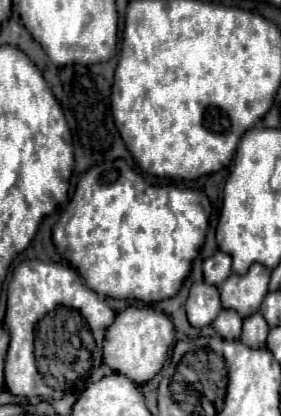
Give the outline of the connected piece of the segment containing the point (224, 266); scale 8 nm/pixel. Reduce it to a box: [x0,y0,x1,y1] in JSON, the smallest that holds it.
[202,251,232,285]

